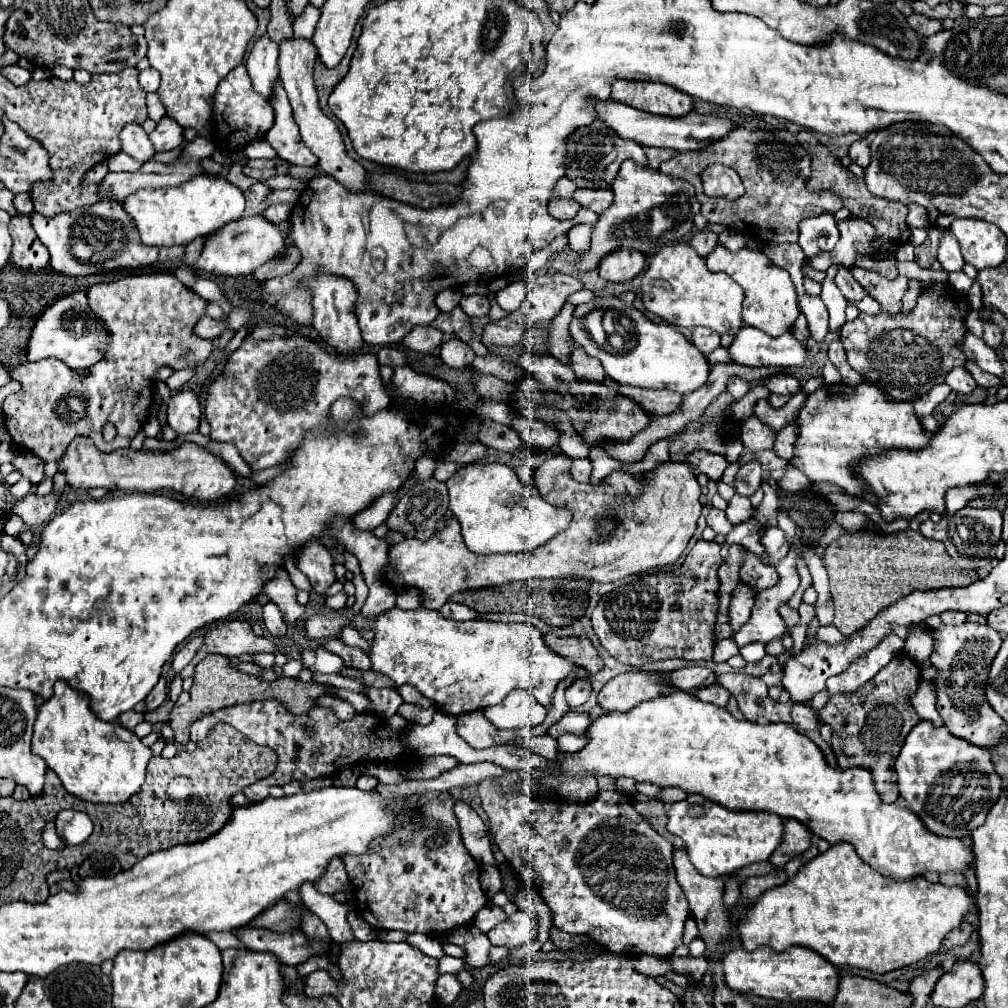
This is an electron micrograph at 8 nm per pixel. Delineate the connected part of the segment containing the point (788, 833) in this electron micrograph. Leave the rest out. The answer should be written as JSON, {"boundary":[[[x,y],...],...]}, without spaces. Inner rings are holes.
{"boundary":[[[786,819],[784,821],[782,843],[774,851],[774,855],[770,855],[770,861],[776,867],[784,867],[792,857],[802,855],[802,851],[806,851],[806,847],[810,847],[810,843],[812,843],[810,831],[804,825],[800,825],[798,821]]]}

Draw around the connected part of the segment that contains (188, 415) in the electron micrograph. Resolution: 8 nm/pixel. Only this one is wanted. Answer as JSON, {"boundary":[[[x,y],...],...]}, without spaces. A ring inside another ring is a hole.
{"boundary":[[[188,387],[174,393],[168,401],[168,425],[176,433],[192,433],[198,431],[202,415],[200,397]]]}

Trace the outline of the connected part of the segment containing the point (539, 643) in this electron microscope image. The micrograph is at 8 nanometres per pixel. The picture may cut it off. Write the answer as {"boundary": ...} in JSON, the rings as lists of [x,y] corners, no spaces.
{"boundary":[[[394,609],[378,619],[362,619],[362,615],[352,617],[352,625],[356,629],[366,627],[374,631],[374,641],[370,645],[370,661],[372,669],[388,675],[398,687],[404,683],[414,685],[424,697],[432,699],[440,711],[448,715],[464,715],[478,709],[486,709],[490,705],[498,705],[510,691],[526,689],[530,691],[540,705],[552,709],[554,691],[566,679],[578,679],[578,665],[556,655],[546,643],[542,633],[536,627],[526,623],[490,623],[490,621],[452,621],[442,617],[438,611],[430,609],[414,609],[402,611]]]}

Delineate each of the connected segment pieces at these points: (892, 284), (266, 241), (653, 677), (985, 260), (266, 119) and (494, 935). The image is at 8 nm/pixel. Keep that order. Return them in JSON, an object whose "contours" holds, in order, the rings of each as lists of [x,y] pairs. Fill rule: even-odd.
{"contours":[[[[852,267],[850,271],[854,279],[864,287],[864,291],[880,303],[882,311],[898,313],[902,309],[902,297],[904,297],[904,291],[908,289],[908,277],[898,275],[896,279],[890,281],[880,273],[868,271],[862,267]]],[[[262,215],[242,217],[234,223],[228,223],[228,227],[222,227],[222,231],[208,235],[206,247],[198,259],[198,269],[224,277],[240,277],[240,275],[246,277],[254,273],[256,267],[276,257],[282,257],[284,253],[286,253],[286,233],[282,233],[278,225],[266,221]]],[[[622,673],[602,687],[598,693],[598,705],[604,713],[630,711],[642,701],[662,695],[668,683],[658,683],[662,673]]],[[[956,219],[950,231],[962,247],[964,261],[978,271],[1004,263],[1006,235],[998,227],[980,219]]],[[[238,65],[234,71],[230,71],[226,79],[222,79],[222,83],[218,83],[212,105],[214,105],[212,107],[214,135],[210,139],[214,139],[212,143],[216,149],[226,153],[238,151],[244,145],[264,137],[274,125],[274,109],[260,93],[254,91],[248,69],[244,65]]],[[[518,911],[510,915],[504,923],[496,925],[490,933],[488,939],[492,945],[508,947],[508,949],[518,949],[524,945],[530,945],[538,937],[538,919],[534,913]]]]}

